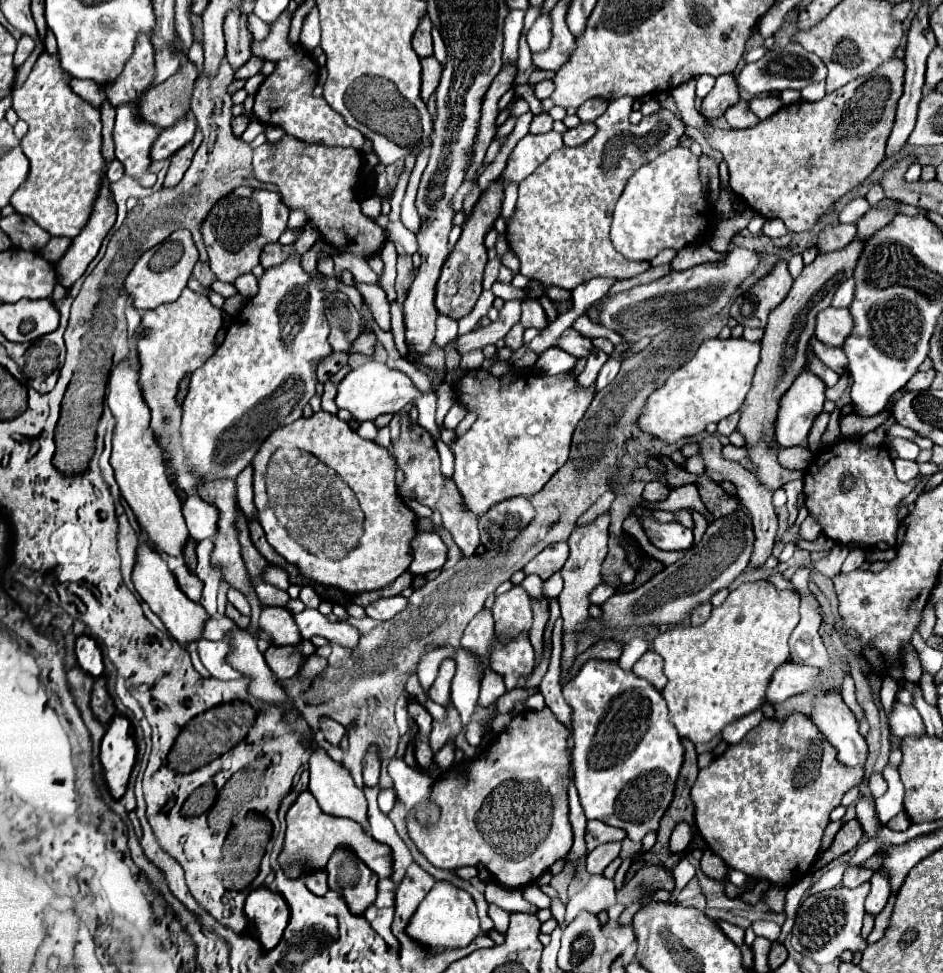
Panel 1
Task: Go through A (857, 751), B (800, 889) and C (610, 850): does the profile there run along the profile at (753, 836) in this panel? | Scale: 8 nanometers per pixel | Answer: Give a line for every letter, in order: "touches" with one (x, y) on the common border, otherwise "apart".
A: touches (833, 746)
B: touches (798, 880)
C: apart

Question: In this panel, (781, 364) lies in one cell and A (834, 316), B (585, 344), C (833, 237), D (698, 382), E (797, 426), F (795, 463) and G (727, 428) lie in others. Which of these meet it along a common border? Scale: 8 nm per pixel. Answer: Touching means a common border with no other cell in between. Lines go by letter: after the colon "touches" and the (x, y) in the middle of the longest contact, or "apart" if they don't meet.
A: touches (817, 315)
B: apart
C: touches (843, 247)
D: touches (753, 375)
E: touches (779, 403)
F: touches (784, 466)
G: touches (738, 420)

